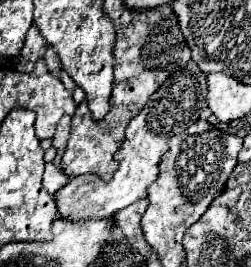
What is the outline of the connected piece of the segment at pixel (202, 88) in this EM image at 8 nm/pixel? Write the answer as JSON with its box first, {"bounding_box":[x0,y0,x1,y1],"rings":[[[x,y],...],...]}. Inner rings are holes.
{"bounding_box":[54,62,208,222],"rings":[[[188,62],[178,68],[150,98],[138,116],[134,116],[126,128],[126,140],[120,150],[120,164],[110,182],[96,178],[94,174],[84,174],[72,178],[64,188],[54,194],[58,216],[68,222],[88,222],[98,218],[108,218],[118,210],[134,204],[140,198],[146,198],[148,186],[158,178],[158,162],[168,150],[168,140],[184,132],[194,124],[200,112],[208,106],[208,84],[206,74],[198,68],[196,62]]]}

